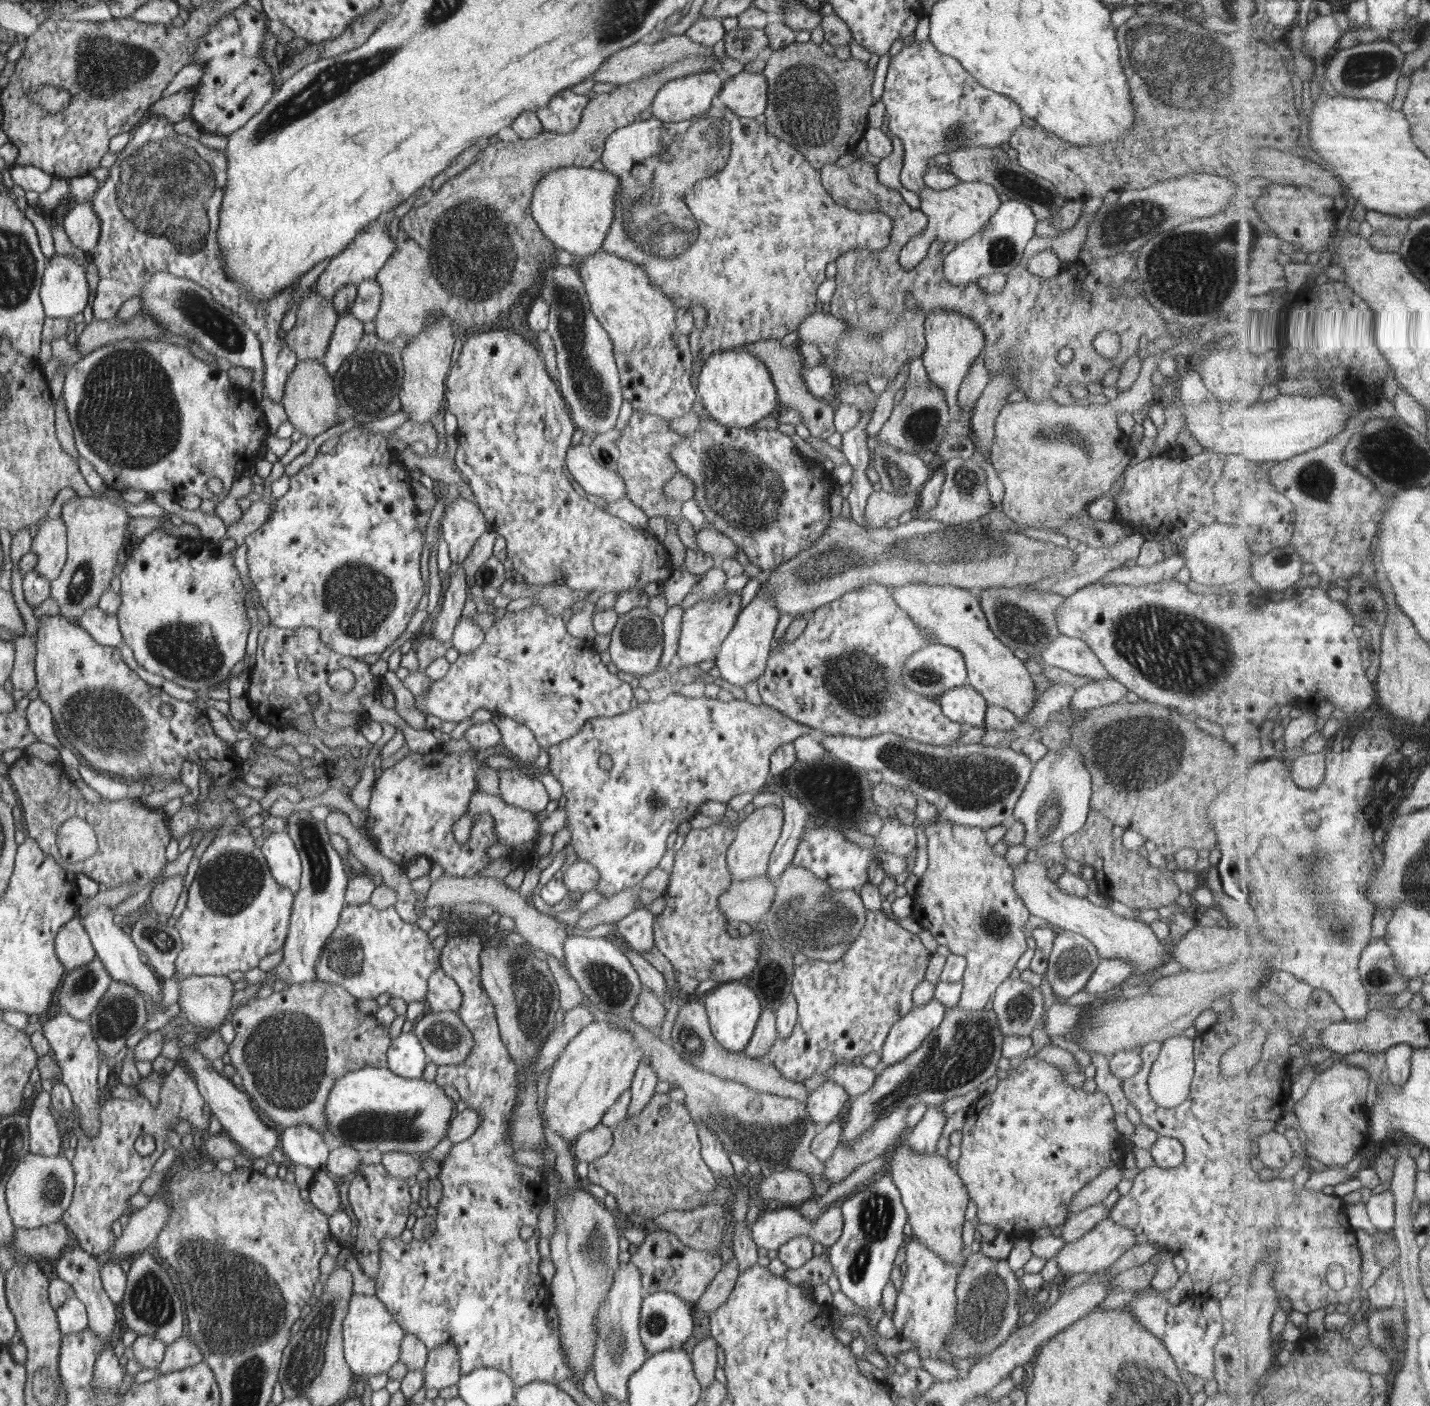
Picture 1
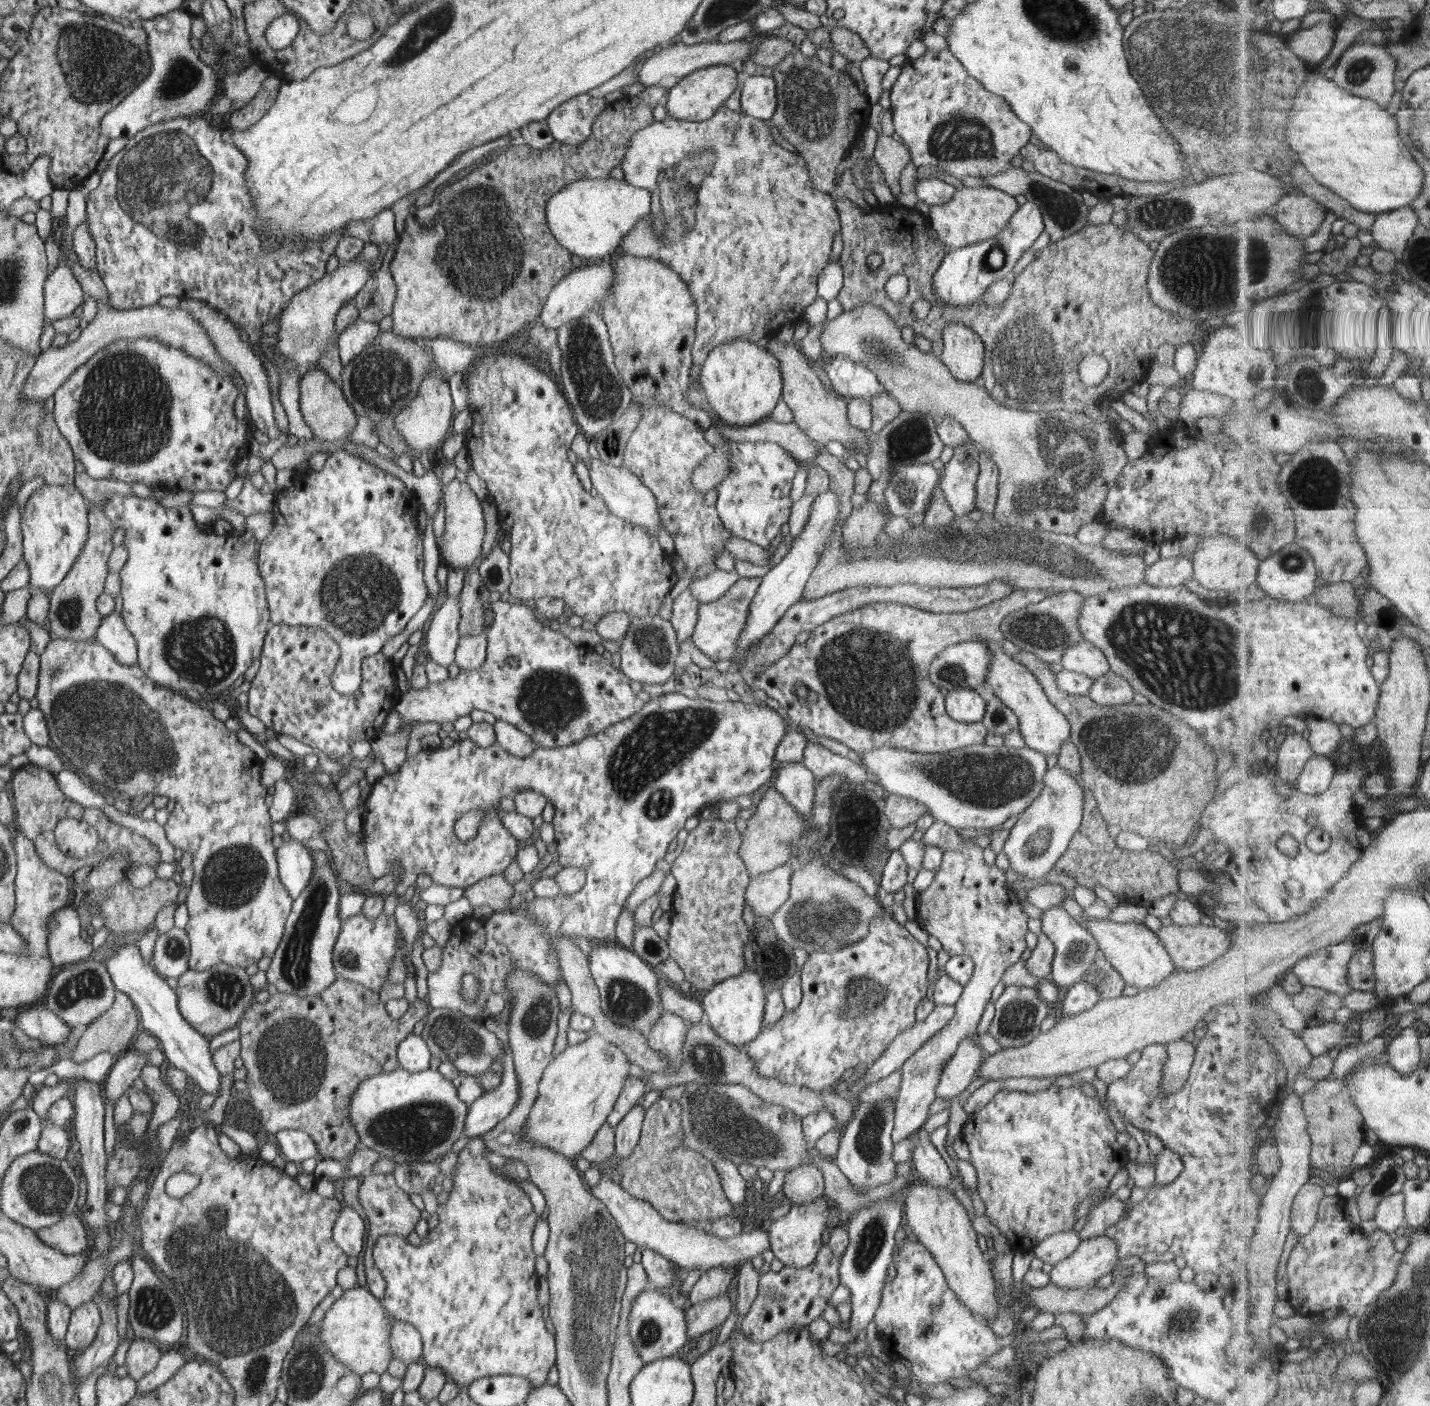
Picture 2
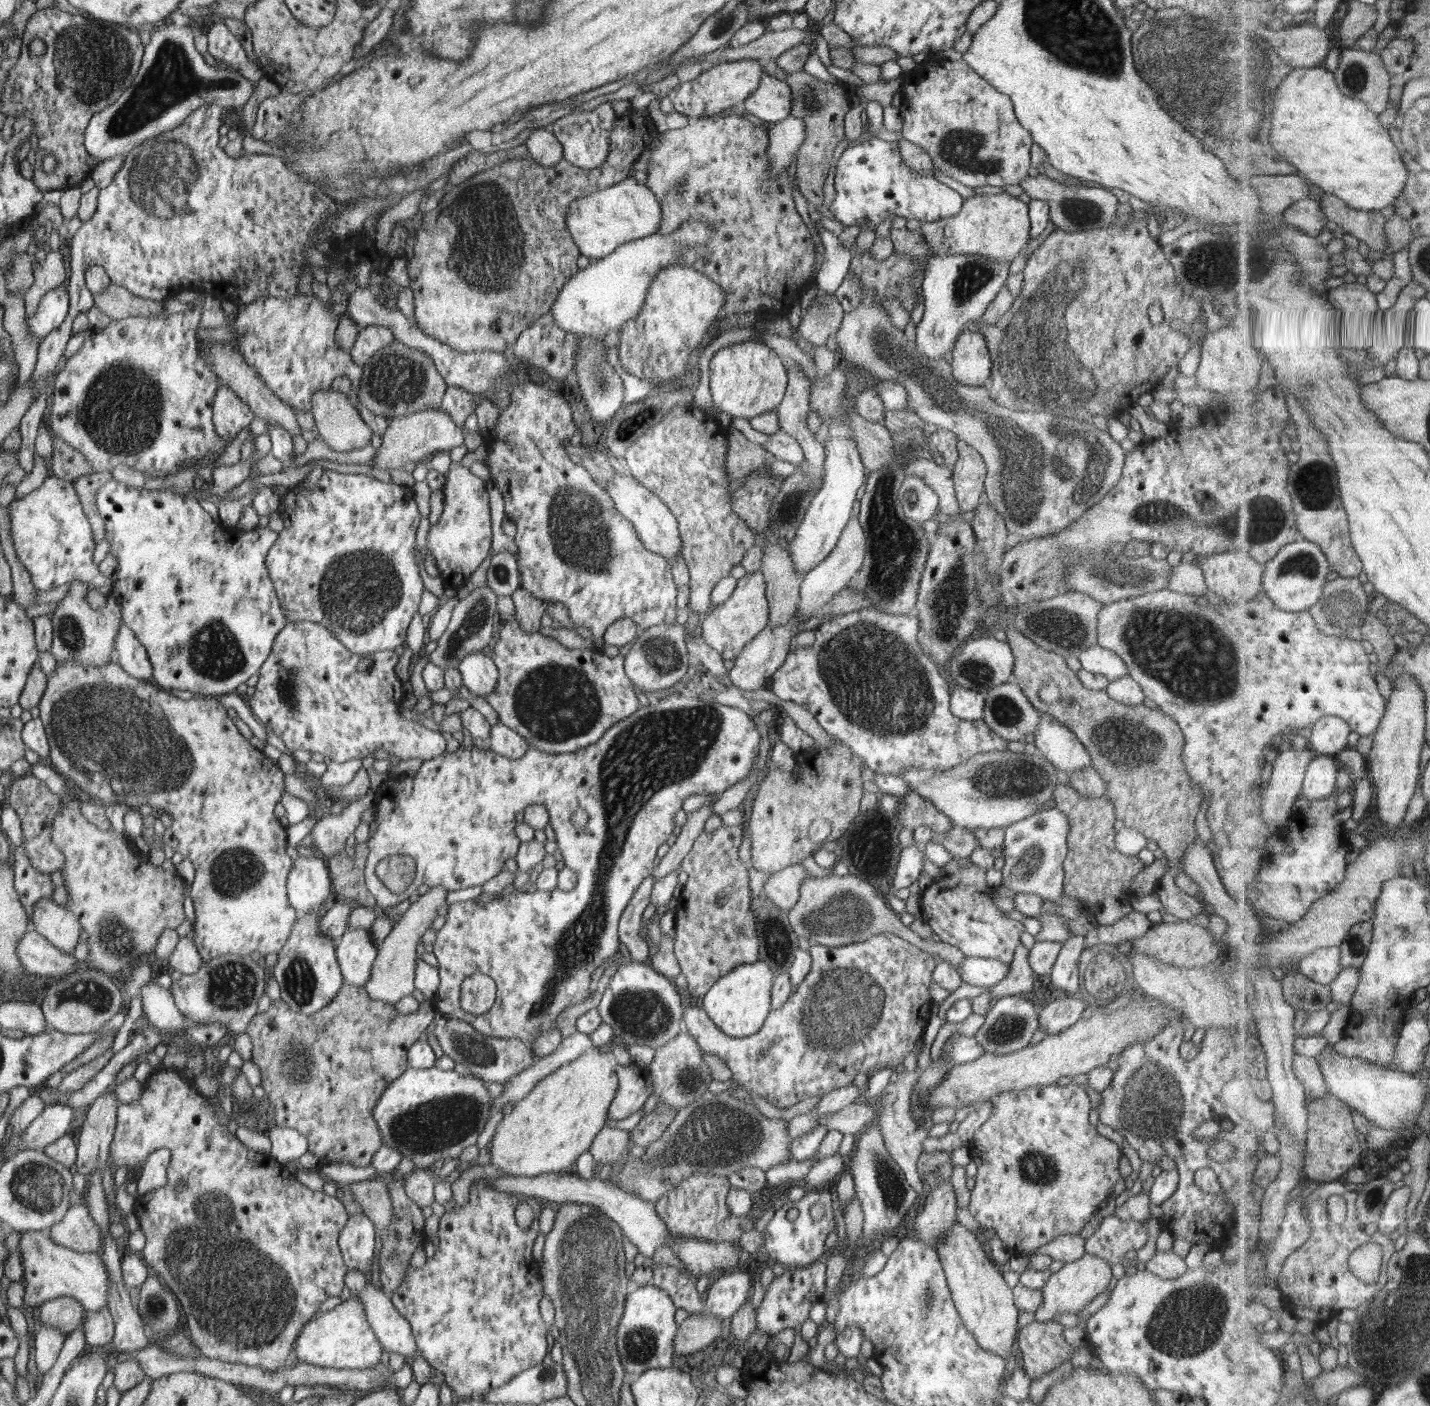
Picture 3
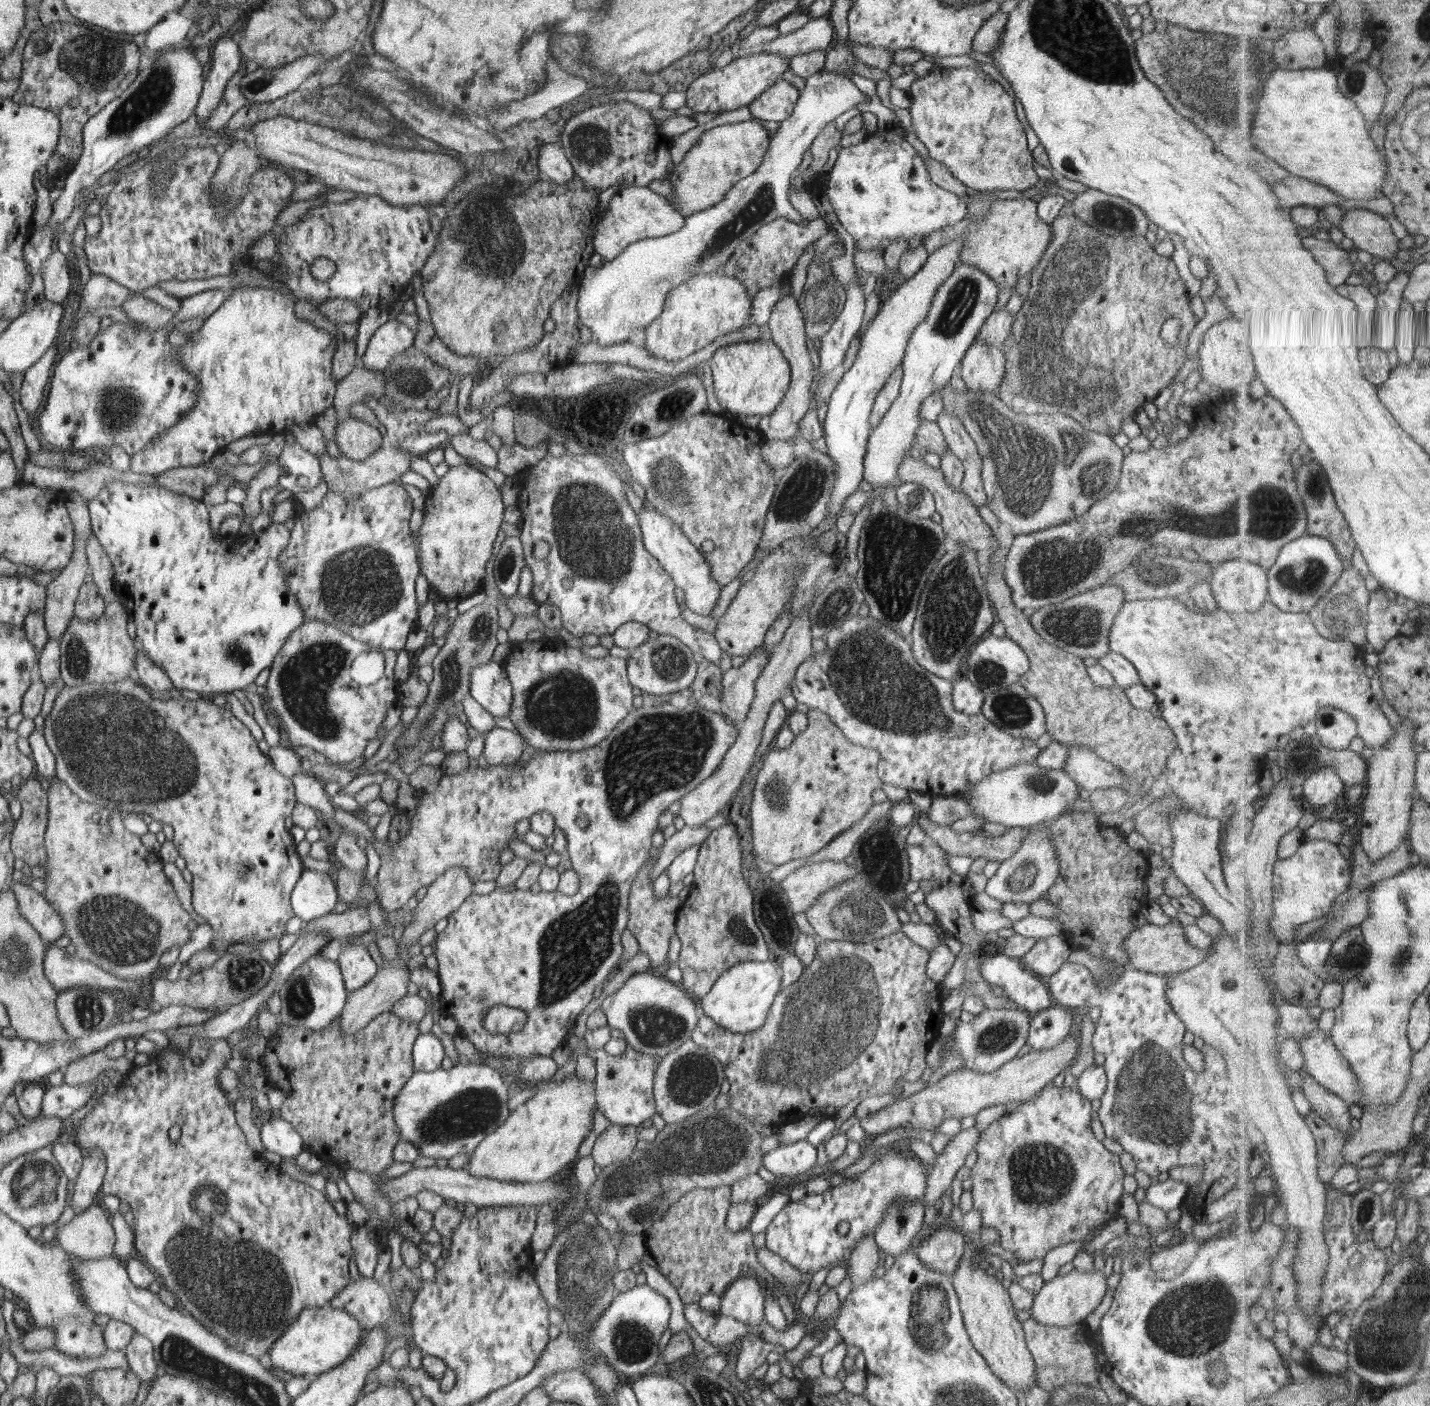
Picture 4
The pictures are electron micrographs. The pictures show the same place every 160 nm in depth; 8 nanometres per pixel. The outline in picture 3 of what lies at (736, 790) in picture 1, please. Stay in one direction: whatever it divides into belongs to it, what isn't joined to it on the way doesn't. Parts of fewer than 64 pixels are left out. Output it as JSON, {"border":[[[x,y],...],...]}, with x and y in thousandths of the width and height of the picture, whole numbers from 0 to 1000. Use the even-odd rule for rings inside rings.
{"border":[[[476,494],[467,495],[462,499],[457,499],[453,502],[448,502],[443,508],[433,512],[429,515],[422,523],[418,528],[414,529],[411,532],[401,534],[400,536],[383,536],[378,533],[371,532],[365,539],[360,541],[353,539],[344,534],[336,534],[333,532],[329,527],[327,529],[324,529],[317,536],[310,535],[308,538],[302,539],[297,541],[292,549],[290,553],[278,553],[276,555],[272,554],[267,557],[265,563],[262,565],[262,578],[264,579],[265,587],[264,590],[262,595],[258,597],[257,601],[258,602],[258,608],[255,615],[255,629],[257,633],[261,637],[264,643],[265,647],[271,646],[271,644],[278,644],[280,642],[286,639],[287,637],[291,636],[292,631],[298,629],[299,631],[305,632],[305,630],[310,630],[313,634],[324,633],[324,632],[337,631],[339,627],[345,624],[350,619],[353,619],[353,613],[359,611],[364,603],[364,597],[360,591],[361,579],[367,578],[369,573],[373,572],[378,572],[381,573],[384,577],[384,585],[387,590],[390,603],[392,605],[394,612],[403,622],[403,631],[400,634],[393,634],[392,637],[376,637],[376,634],[364,634],[360,633],[358,636],[352,637],[352,638],[346,638],[342,642],[333,642],[333,640],[327,640],[324,642],[318,642],[312,645],[312,654],[308,661],[305,664],[305,669],[303,670],[303,678],[306,682],[306,688],[308,693],[308,703],[303,708],[304,717],[307,720],[312,721],[316,724],[324,725],[329,728],[334,734],[339,735],[341,738],[345,738],[362,738],[367,742],[372,742],[373,736],[378,733],[385,733],[389,729],[389,723],[392,720],[394,720],[397,716],[401,715],[403,713],[408,713],[412,708],[413,697],[414,697],[414,692],[420,686],[426,685],[427,682],[431,681],[433,678],[433,654],[445,633],[448,631],[448,628],[453,622],[457,622],[457,610],[459,606],[462,600],[464,600],[470,590],[471,590],[471,580],[477,575],[477,571],[482,566],[485,565],[497,565],[498,564],[504,565],[508,560],[513,559],[517,555],[522,553],[527,545],[528,539],[533,538],[532,545],[529,545],[529,548],[531,548],[531,552],[534,549],[534,536],[535,535],[535,528],[538,528],[543,524],[543,518],[543,514],[538,516],[532,516],[529,510],[527,512],[523,511],[523,508],[520,508],[519,505],[510,504],[510,502],[505,502],[501,499],[495,498],[488,498],[488,496],[478,496]],[[403,575],[408,575],[413,579],[413,583],[410,587],[410,590],[403,590],[400,589],[399,585],[399,579]],[[273,610],[288,610],[288,613],[291,615],[291,620],[290,625],[285,632],[284,629],[276,630],[276,632],[269,632],[266,630],[264,623],[263,622],[263,617],[266,616],[267,612],[273,612]],[[331,692],[340,693],[348,701],[346,713],[338,721],[331,722],[326,720],[325,718],[321,715],[321,706],[322,700]]]}

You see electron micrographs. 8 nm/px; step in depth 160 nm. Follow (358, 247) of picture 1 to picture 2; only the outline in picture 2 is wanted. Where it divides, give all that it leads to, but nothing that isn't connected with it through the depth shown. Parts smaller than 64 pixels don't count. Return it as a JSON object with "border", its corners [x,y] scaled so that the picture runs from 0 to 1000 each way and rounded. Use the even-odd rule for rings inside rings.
{"border":[[[252,181],[249,181],[243,188],[241,186],[236,188],[234,193],[227,196],[210,208],[203,212],[203,217],[199,219],[194,225],[196,233],[194,235],[194,243],[190,245],[192,252],[197,255],[202,255],[208,260],[209,270],[218,262],[223,260],[223,255],[233,243],[235,237],[234,228],[237,220],[245,214],[251,208],[251,206],[257,202],[259,194],[261,194],[260,187],[253,186]],[[213,238],[221,238],[221,239],[213,239]]]}

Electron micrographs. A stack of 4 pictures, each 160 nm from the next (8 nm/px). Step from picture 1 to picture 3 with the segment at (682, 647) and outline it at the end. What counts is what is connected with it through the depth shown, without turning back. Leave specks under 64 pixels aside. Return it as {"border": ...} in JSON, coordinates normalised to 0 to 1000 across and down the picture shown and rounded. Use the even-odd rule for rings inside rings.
{"border":[[[534,406],[522,408],[515,413],[515,416],[507,428],[499,431],[489,446],[490,452],[492,457],[501,462],[505,469],[514,470],[517,464],[526,456],[536,445],[538,445],[538,432],[536,424]]]}

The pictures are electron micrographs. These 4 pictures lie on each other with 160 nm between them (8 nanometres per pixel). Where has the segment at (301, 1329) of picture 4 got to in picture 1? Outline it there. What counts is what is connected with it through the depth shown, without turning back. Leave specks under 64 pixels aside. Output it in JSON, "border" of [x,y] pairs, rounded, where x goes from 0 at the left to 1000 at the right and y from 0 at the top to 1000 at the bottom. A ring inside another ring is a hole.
{"border":[[[246,920],[239,942],[240,962],[243,972],[248,979],[271,977],[279,969],[282,950],[284,949],[280,940],[273,934],[271,928],[264,921]]]}

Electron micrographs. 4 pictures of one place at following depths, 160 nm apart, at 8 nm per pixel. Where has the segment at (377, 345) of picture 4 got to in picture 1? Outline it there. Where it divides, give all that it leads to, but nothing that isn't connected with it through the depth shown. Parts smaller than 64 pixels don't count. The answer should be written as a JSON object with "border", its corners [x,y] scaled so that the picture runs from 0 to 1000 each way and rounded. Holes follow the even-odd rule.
{"border":[[[245,223],[238,224],[234,233],[228,252],[224,257],[231,267],[239,260],[239,257],[250,248],[255,238],[255,229]]]}

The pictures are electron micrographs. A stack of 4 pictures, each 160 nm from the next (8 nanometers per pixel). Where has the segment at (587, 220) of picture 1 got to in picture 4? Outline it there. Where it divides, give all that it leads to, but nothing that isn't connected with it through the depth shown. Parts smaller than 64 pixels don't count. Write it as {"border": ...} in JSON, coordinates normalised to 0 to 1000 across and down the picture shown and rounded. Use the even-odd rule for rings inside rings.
{"border":[[[440,133],[432,135],[427,142],[424,152],[420,153],[415,166],[415,176],[417,186],[428,186],[439,174],[450,169],[460,169],[476,164],[479,154],[470,148],[464,139],[453,133]]]}

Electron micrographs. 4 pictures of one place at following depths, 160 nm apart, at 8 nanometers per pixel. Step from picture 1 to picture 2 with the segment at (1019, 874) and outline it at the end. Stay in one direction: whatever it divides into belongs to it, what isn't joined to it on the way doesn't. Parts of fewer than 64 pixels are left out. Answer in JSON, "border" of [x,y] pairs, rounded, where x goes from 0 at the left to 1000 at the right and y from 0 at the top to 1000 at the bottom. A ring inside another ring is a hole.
{"border":[[[757,647],[757,654],[761,655],[761,663],[767,669],[769,678],[785,694],[787,701],[797,703],[807,703],[821,691],[821,685],[813,669],[800,657],[779,656],[775,653],[759,653]]]}

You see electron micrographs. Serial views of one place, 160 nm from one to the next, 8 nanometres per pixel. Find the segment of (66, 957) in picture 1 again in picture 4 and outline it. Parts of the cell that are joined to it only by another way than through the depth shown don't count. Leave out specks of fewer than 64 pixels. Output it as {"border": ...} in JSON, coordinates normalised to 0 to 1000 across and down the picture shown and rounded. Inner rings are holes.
{"border":[[[10,627],[8,632],[11,634],[16,652],[24,659],[31,669],[38,671],[43,666],[45,666],[45,657],[39,647],[22,630],[14,628]]]}

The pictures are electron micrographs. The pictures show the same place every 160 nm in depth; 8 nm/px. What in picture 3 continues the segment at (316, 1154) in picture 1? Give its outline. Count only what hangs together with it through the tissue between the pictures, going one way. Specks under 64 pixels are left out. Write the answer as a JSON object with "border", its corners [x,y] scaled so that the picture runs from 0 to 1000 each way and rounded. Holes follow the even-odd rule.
{"border":[[[200,801],[190,802],[188,810],[190,811],[189,822],[199,829],[203,826],[208,827],[208,824],[217,817],[217,812],[214,807]]]}

